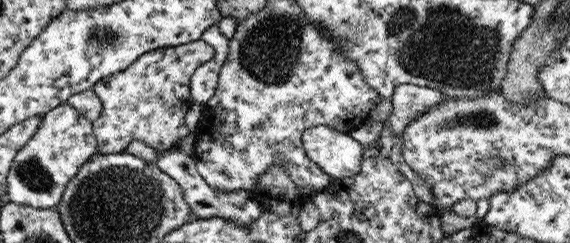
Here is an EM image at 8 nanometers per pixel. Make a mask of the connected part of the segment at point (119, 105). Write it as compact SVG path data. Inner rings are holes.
M200 39L152 50L140 56L126 70L96 82L92 90L102 104L100 116L92 121L98 153L122 152L134 140L145 142L157 151L169 150L190 134L184 120L194 103L190 94L190 78L198 66L214 56L214 47Z

